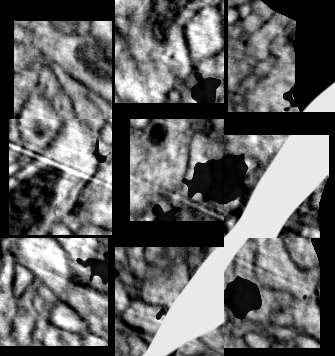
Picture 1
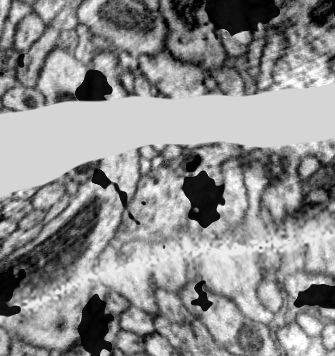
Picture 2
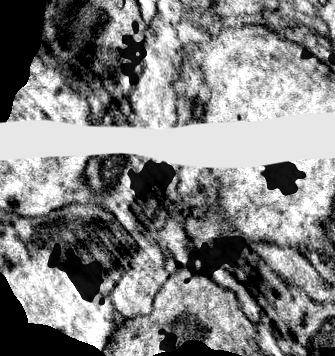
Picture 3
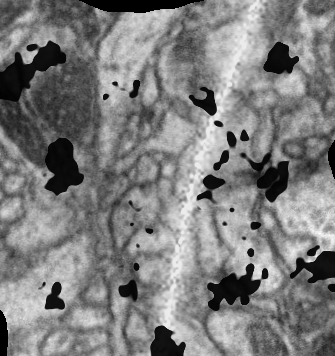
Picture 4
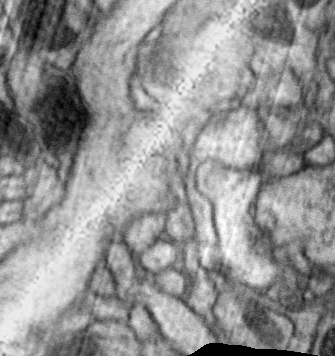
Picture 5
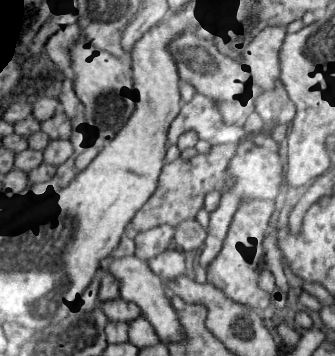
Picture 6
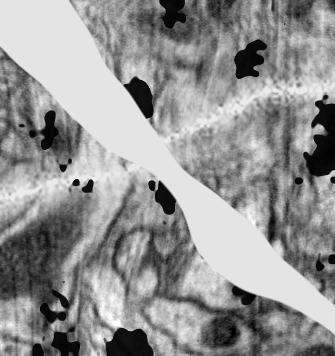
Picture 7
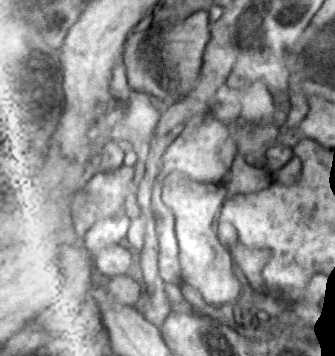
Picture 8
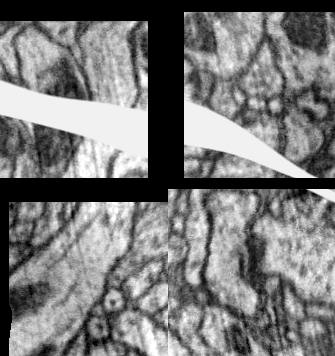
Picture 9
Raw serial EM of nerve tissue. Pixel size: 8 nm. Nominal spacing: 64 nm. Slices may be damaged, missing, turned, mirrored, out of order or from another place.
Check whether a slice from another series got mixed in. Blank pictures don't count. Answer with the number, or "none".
3

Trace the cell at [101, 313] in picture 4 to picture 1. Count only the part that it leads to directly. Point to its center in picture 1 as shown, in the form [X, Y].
[68, 320]

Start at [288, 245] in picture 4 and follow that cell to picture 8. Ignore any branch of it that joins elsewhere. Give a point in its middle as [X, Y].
[252, 264]

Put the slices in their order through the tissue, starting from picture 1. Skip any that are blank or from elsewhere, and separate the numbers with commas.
1, 2, 7, 6, 9, 5, 8, 4

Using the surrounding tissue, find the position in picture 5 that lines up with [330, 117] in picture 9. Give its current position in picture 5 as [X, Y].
[305, 106]

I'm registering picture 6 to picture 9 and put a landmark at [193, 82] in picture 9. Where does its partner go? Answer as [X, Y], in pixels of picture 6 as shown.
[200, 105]

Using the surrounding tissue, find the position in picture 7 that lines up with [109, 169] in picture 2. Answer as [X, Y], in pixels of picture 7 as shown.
[90, 162]

